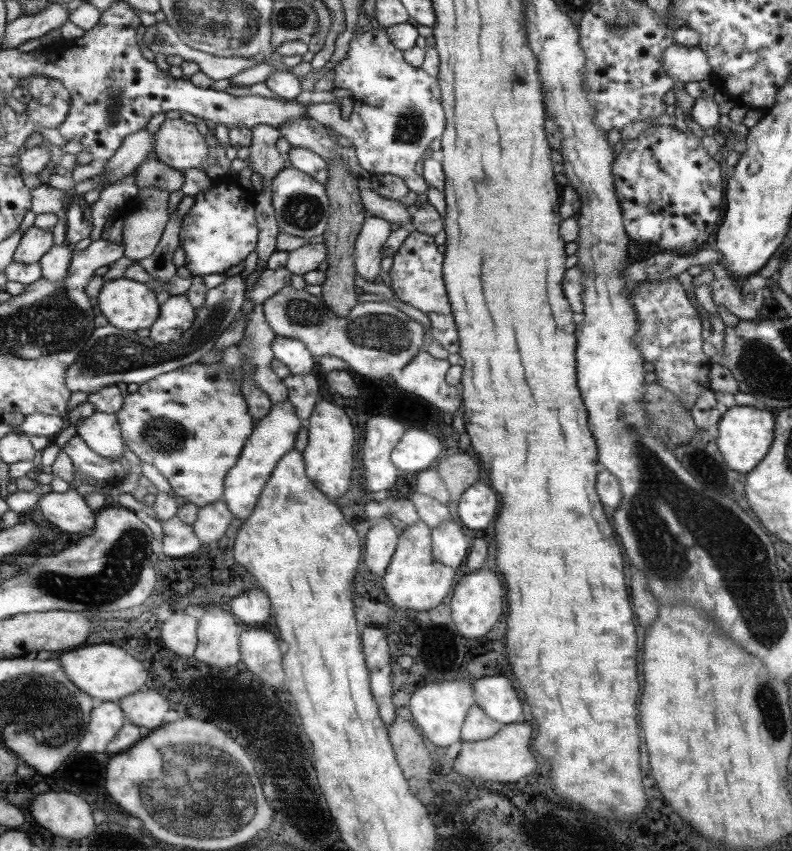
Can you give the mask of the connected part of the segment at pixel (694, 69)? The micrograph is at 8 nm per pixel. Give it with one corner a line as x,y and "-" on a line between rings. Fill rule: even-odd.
680,44
670,45
664,52
664,68
671,77
676,77
680,82
690,83
692,81
699,82
711,78
712,68
708,64
708,54
700,48
700,46
680,46

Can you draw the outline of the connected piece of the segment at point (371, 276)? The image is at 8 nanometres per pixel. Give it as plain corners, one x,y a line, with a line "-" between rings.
368,216
356,244
358,276
374,282
381,270
382,245
392,233
391,223
383,218

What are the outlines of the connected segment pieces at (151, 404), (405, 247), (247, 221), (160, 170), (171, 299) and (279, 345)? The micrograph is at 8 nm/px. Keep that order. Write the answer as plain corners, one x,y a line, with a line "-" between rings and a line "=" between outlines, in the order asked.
199,361
148,380
139,385
138,391
126,397
122,416
118,414
118,418
130,450
142,463
154,465
178,497
199,508
222,500
225,494
225,478
240,460
246,441
256,428
241,386
224,370
221,362
203,364
=
414,230
402,242
400,250
393,256
393,266
389,271
391,285
389,286
400,301
411,304
422,310
430,318
431,328
426,329
426,348
428,342
438,341
449,354
458,353
461,349
456,318
454,318
449,296
444,288
444,271
442,271
444,254
438,252
434,235
421,234
=
226,186
210,187
206,191
197,194
195,204
190,208
190,212
183,217
181,221
181,232
179,233
179,246
184,249
185,267
192,273
192,276
208,276
211,274
225,275
226,271
233,266
239,265
250,252
256,250
258,242
258,228
256,227
256,218
254,218
254,208
252,206
238,206
230,204
=
154,160
150,165
142,162
140,170
136,173
136,186
142,188
164,188
166,192
176,192
185,184
183,171
166,166
166,163
=
186,293
168,296
162,303
161,316
149,328
151,342
166,345
178,341
193,325
196,312
=
276,335
272,342
274,358
284,362
292,374
308,374
314,370
316,359
305,343

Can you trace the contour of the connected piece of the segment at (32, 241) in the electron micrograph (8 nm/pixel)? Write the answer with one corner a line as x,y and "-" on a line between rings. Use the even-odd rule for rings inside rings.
33,226
25,232
15,254
15,260
25,264
40,263
41,258
54,248
54,244
54,232

